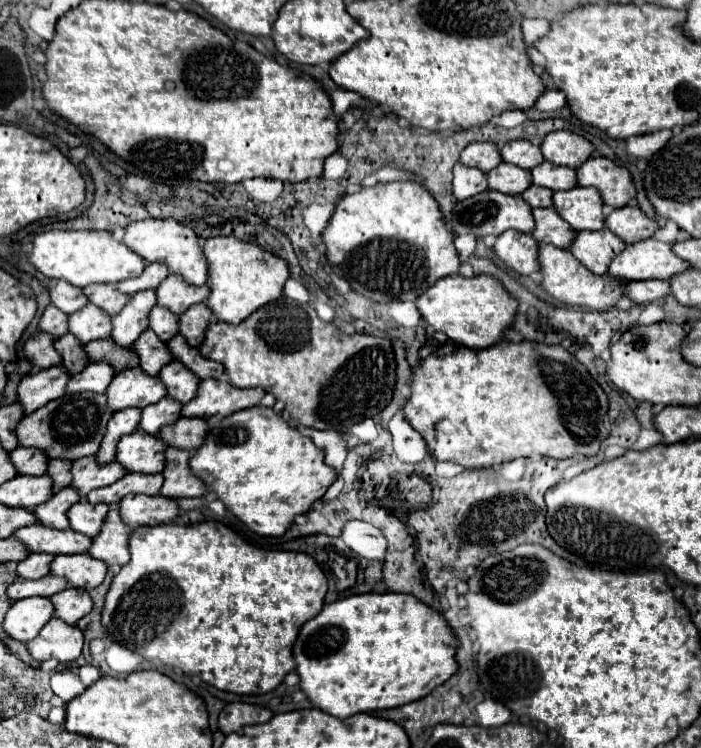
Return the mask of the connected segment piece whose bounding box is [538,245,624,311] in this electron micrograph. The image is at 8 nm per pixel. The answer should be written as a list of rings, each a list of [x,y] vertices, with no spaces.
[[[542,245],[538,251],[538,263],[540,263],[540,287],[554,299],[558,299],[564,305],[582,305],[590,307],[596,311],[604,311],[612,307],[620,297],[622,297],[622,283],[616,277],[600,275],[596,277],[594,273],[588,273],[566,249],[556,249],[554,245]]]

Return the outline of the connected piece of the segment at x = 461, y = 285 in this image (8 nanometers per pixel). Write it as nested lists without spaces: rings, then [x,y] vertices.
[[[450,275],[438,279],[416,299],[416,307],[426,325],[430,325],[434,331],[446,333],[452,343],[470,349],[482,349],[490,343],[502,341],[502,335],[508,325],[512,325],[512,317],[516,313],[516,301],[504,293],[500,281],[488,275],[468,279],[462,275]]]

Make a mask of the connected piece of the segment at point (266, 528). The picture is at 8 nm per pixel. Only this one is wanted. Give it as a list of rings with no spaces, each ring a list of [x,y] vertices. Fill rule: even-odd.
[[[250,407],[222,419],[220,427],[210,429],[204,443],[192,453],[190,471],[210,489],[216,489],[216,497],[226,505],[226,509],[230,509],[252,533],[262,537],[284,535],[294,517],[306,513],[336,479],[336,471],[324,465],[324,451],[296,427],[290,427],[282,415],[270,407]]]

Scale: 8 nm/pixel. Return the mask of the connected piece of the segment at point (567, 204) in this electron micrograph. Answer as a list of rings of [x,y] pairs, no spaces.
[[[574,187],[570,191],[556,191],[552,195],[556,213],[574,231],[598,231],[604,227],[604,203],[598,189]]]

